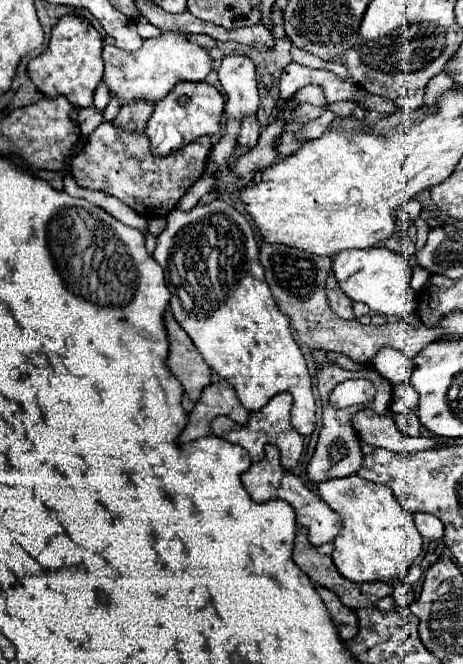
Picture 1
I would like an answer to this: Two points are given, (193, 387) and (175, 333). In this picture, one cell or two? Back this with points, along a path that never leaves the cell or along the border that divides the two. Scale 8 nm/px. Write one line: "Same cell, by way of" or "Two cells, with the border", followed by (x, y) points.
Same cell, by way of (179, 361)

